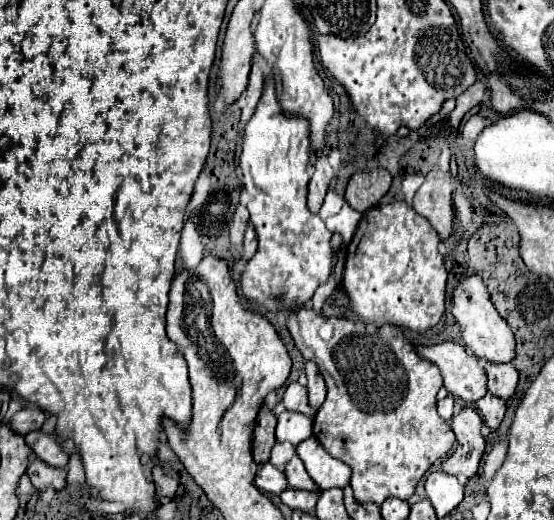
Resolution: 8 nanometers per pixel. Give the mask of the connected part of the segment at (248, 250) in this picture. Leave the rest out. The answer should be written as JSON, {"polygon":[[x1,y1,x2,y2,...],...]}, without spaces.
{"polygon":[[248,226,246,228,246,236,244,236,244,242,242,242,242,260,250,260,256,252,256,234,254,234,254,226]]}

